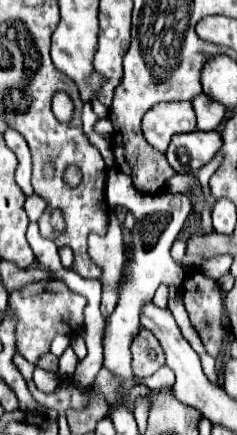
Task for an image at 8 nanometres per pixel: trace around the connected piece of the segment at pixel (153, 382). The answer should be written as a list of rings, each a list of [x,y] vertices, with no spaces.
[[[162,366],[158,372],[147,378],[135,377],[136,384],[143,384],[148,388],[160,388],[160,386],[172,386],[174,384],[174,376],[170,376],[170,368]]]

